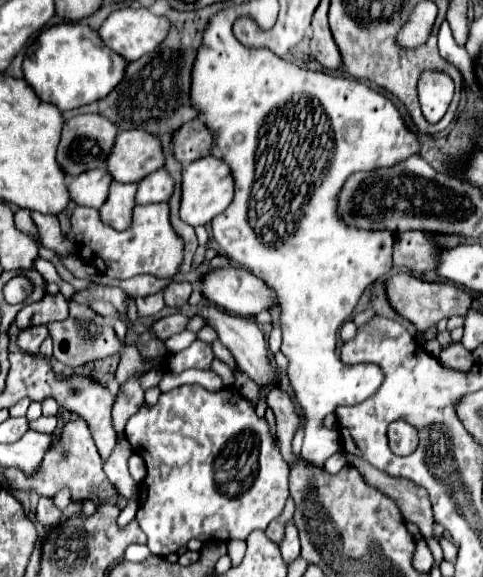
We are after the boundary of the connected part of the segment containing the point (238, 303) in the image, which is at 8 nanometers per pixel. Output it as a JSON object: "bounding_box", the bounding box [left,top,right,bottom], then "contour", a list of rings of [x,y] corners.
{"bounding_box":[202,267,276,317],"contour":[[[242,267],[210,269],[202,277],[202,295],[212,305],[242,317],[254,317],[276,301],[268,285]]]}

